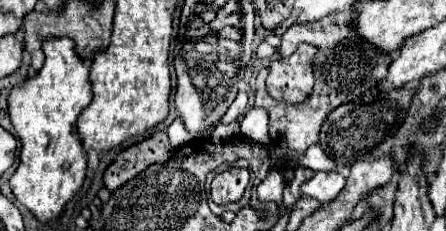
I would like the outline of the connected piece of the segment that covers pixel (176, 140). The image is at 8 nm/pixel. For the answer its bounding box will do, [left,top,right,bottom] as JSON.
[167,117,191,149]

